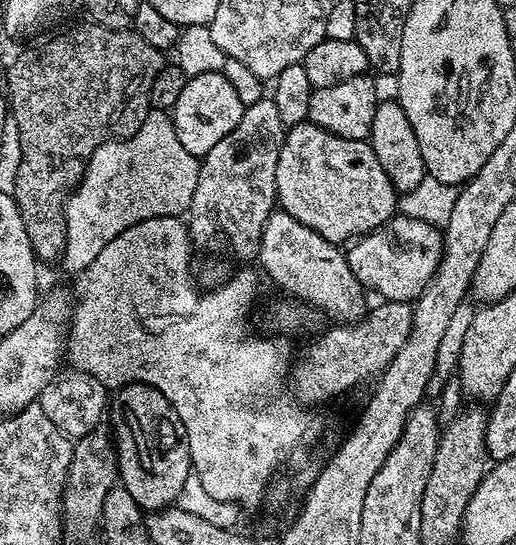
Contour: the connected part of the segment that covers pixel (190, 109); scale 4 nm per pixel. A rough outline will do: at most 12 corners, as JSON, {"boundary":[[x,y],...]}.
{"boundary":[[222,72],[185,81],[170,117],[203,156],[244,107]]}

